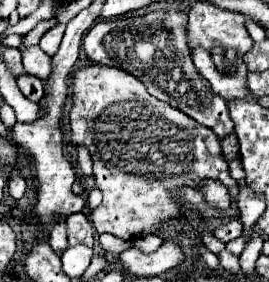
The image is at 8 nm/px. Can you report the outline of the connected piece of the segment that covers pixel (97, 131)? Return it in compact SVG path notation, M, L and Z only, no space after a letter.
M102 64L74 70L70 128L72 142L90 150L96 186L104 194L102 204L89 216L98 234L110 233L124 240L136 240L156 232L162 222L180 216L170 196L174 188L180 190L182 204L200 210L204 220L232 219L239 214L238 209L216 210L196 188L178 188L172 184L172 178L194 178L194 182L214 178L228 190L234 190L226 158L222 158L222 146L218 146L220 138L168 102L152 98L144 84L132 74Z

